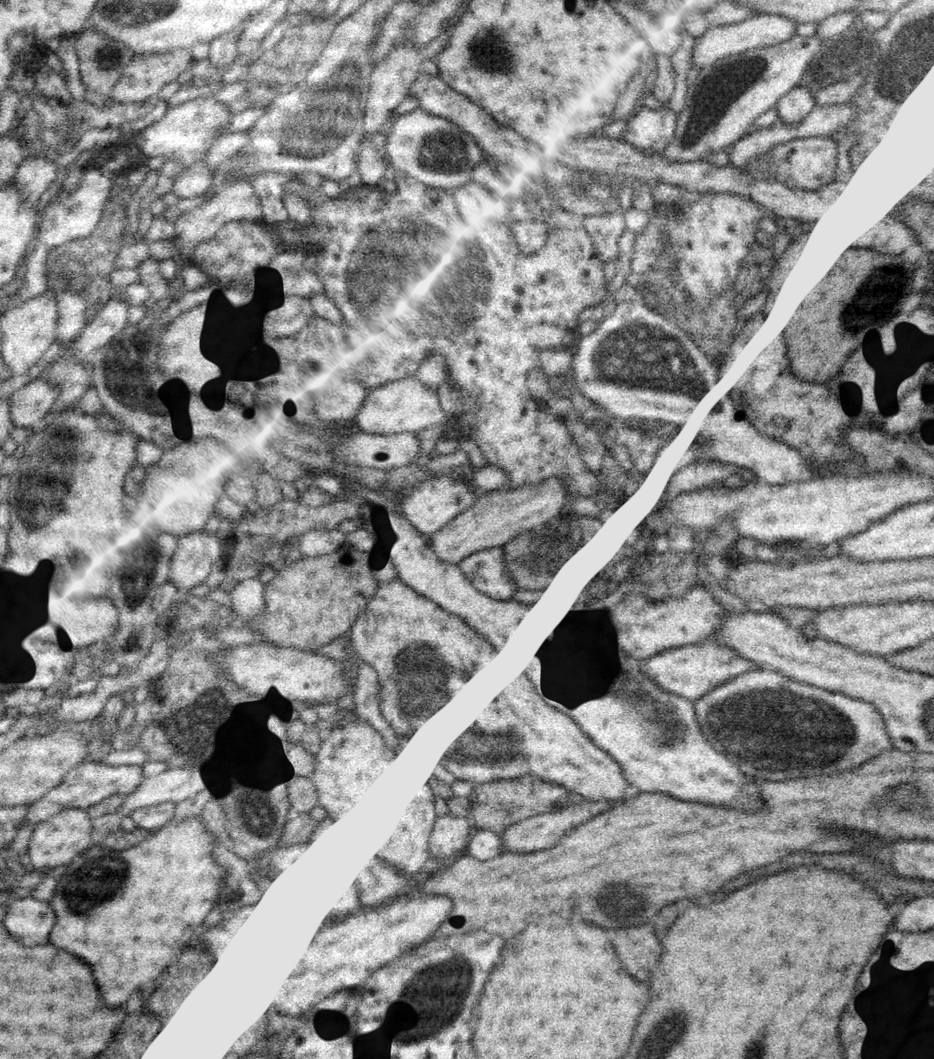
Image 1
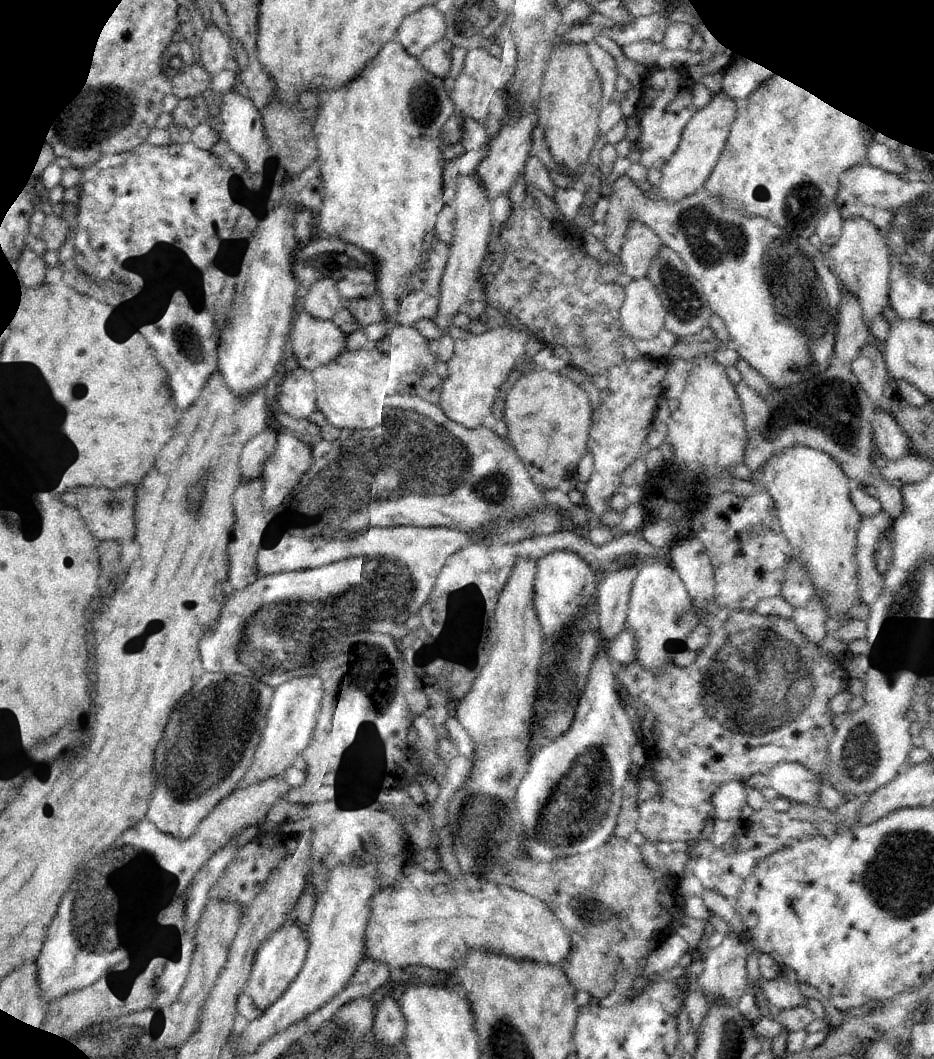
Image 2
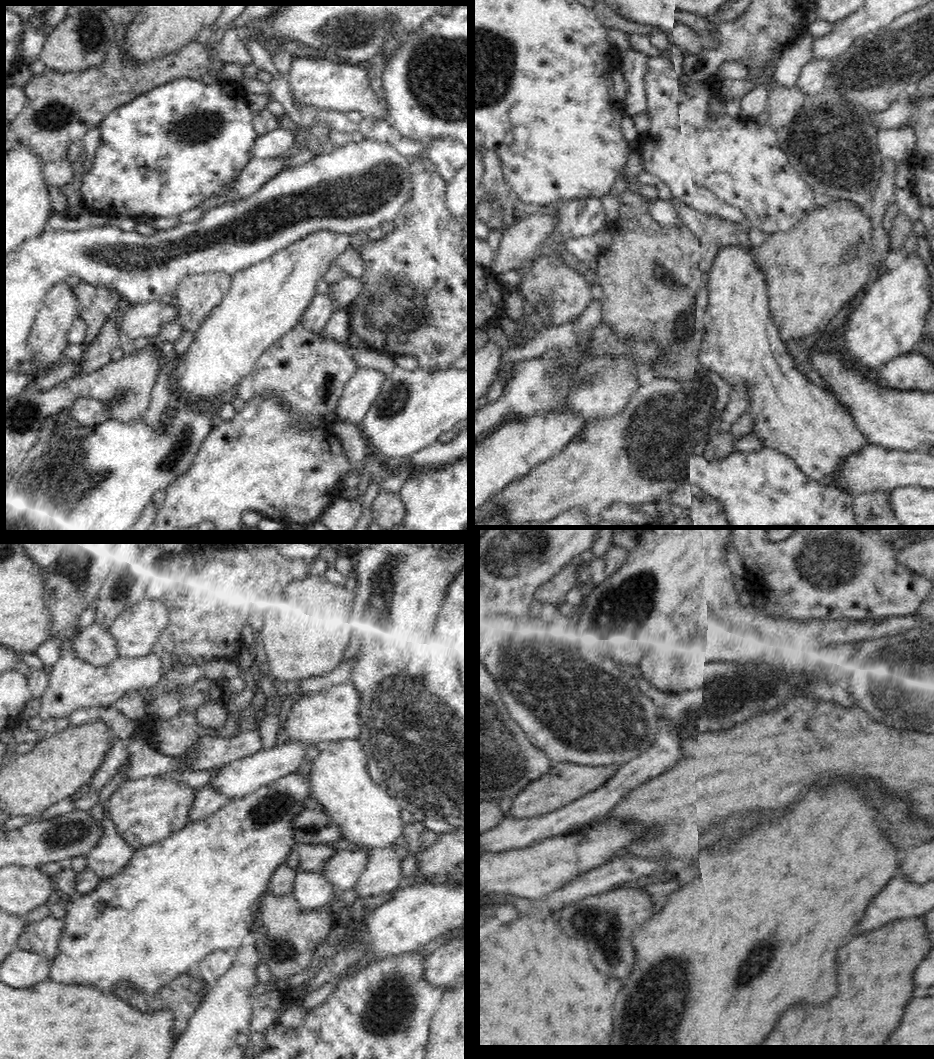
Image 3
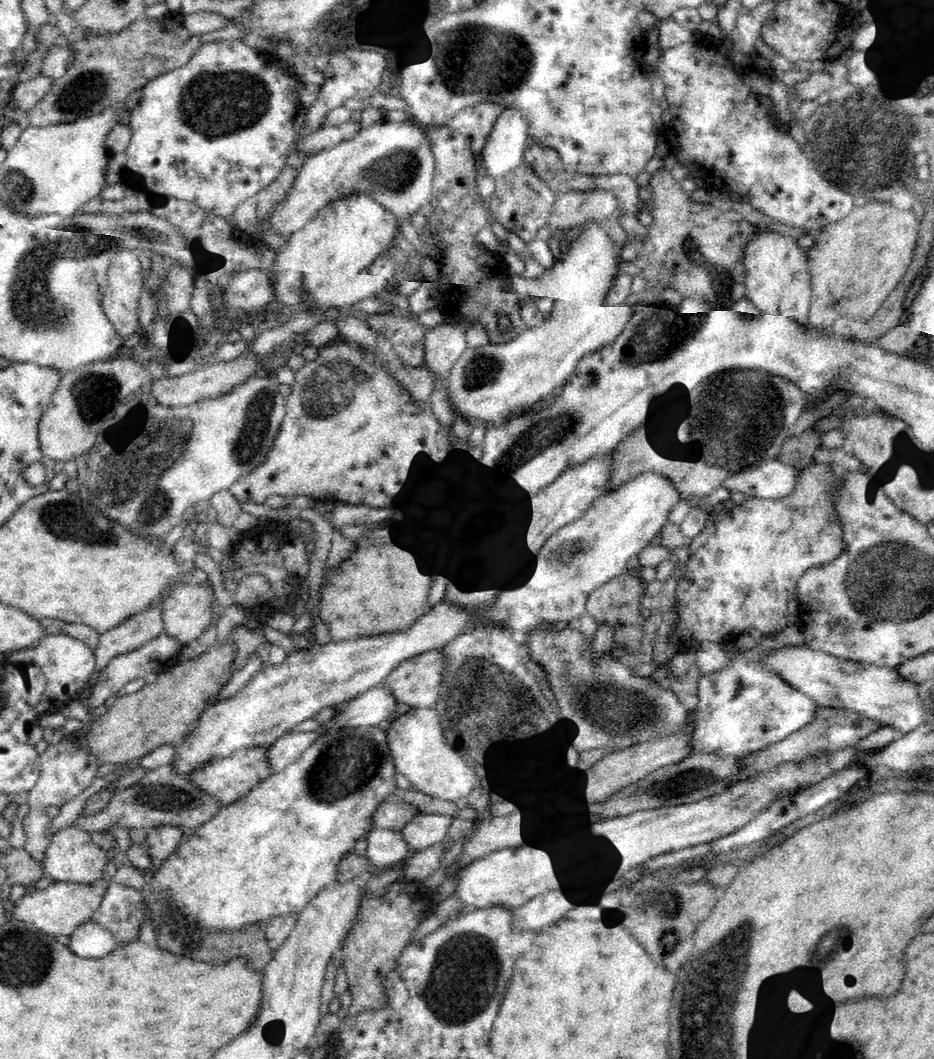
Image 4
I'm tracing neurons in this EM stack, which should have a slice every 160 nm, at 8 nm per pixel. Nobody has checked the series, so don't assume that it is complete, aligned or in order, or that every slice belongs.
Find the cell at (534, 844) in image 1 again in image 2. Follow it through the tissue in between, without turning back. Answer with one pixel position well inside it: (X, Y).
(249, 528)

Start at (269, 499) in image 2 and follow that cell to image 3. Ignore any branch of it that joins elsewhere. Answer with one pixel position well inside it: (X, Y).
(442, 857)

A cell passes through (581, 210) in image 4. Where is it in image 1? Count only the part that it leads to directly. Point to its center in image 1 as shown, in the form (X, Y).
(530, 237)

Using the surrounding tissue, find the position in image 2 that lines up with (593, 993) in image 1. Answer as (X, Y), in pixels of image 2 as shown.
(82, 435)

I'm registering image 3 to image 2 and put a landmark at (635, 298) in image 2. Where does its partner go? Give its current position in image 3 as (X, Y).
(143, 632)

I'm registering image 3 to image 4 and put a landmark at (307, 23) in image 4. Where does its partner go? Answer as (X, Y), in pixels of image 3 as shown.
(278, 45)

